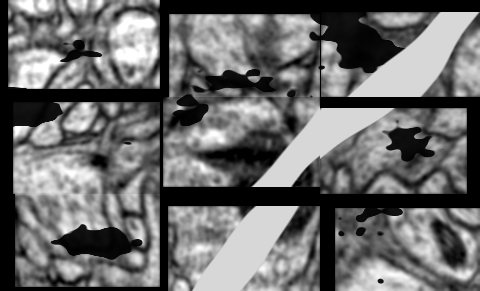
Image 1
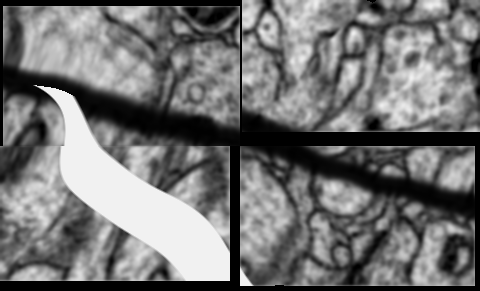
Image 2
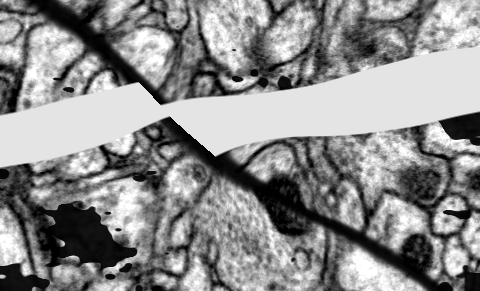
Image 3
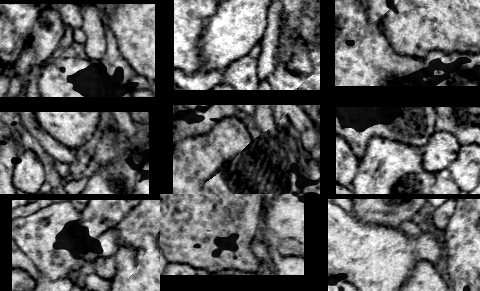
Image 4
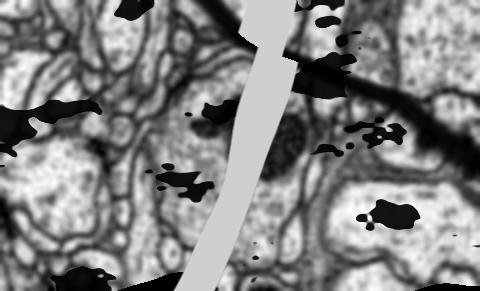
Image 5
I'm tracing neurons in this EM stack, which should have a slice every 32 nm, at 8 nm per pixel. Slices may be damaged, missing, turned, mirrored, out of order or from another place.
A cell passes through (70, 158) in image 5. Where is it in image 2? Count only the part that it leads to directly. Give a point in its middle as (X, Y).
(413, 84)

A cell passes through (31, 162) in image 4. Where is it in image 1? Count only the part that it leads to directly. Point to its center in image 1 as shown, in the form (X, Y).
(80, 120)

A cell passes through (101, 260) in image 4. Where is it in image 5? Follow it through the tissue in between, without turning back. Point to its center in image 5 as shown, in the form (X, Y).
(123, 210)

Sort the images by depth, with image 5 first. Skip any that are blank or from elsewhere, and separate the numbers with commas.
5, 1, 2, 3, 4

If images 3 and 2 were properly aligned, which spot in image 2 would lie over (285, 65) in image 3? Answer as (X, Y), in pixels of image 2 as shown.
(201, 159)

